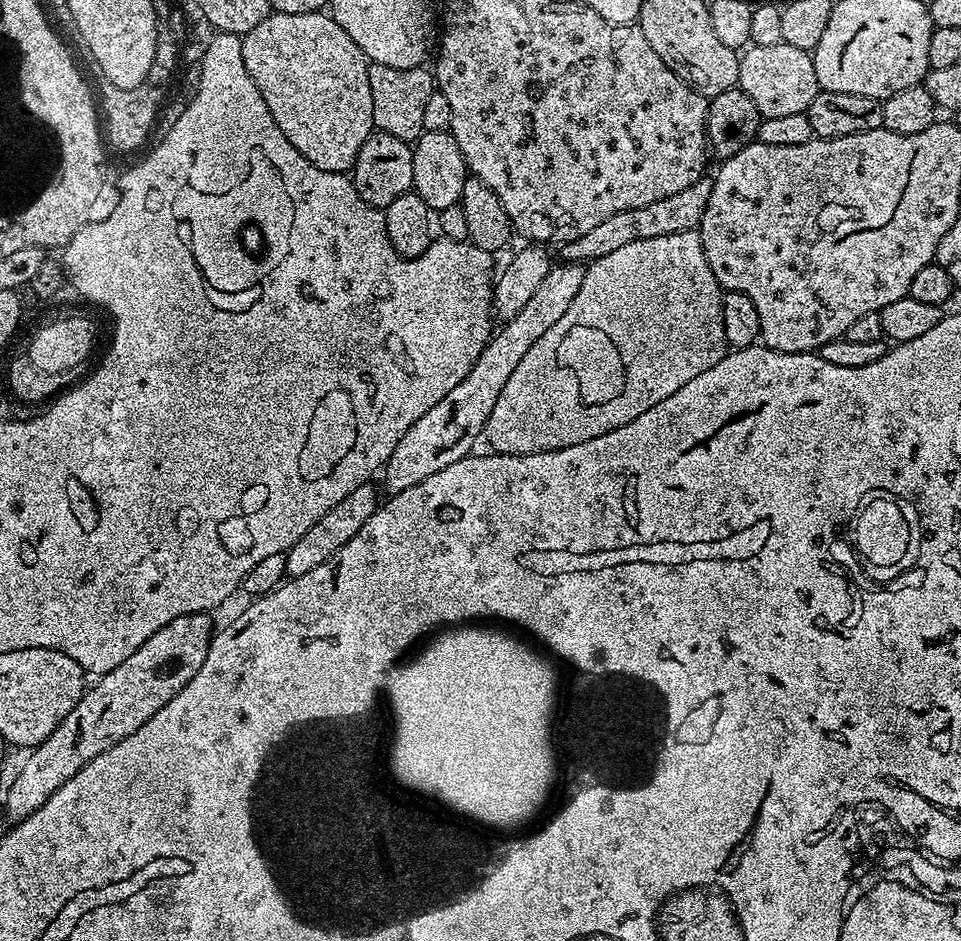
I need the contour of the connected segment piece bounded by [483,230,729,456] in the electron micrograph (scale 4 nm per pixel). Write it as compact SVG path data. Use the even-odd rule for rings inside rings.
M693 230L679 232L678 234L666 234L662 238L642 238L638 242L629 242L627 246L620 247L606 254L606 258L598 258L589 263L584 269L582 286L578 289L578 295L574 302L570 302L570 310L550 326L546 334L534 346L530 346L526 358L518 362L518 370L510 374L510 382L502 386L502 394L498 394L498 402L494 402L494 414L484 427L483 439L493 453L502 456L525 456L531 452L549 452L566 446L578 446L578 442L590 442L590 438L598 438L598 434L610 434L610 430L618 430L618 426L626 426L626 422L634 422L638 414L646 414L650 406L658 406L670 394L682 390L690 378L698 378L705 370L710 370L729 351L726 342L726 330L722 326L722 302L724 292L721 289L718 278L714 278L714 270L710 270L710 262L706 262L706 254L700 251L700 233Z

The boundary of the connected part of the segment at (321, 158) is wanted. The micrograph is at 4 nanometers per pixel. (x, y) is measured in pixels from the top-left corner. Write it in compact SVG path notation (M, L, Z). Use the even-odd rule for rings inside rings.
M273 11L271 16L258 22L258 26L254 26L254 30L250 30L242 37L242 62L246 62L246 70L250 74L250 78L254 78L254 86L258 86L266 106L270 106L270 114L274 114L274 122L278 126L278 130L282 130L282 134L286 134L286 138L290 138L290 146L294 146L294 150L298 150L298 154L302 154L302 158L306 158L306 162L314 162L314 166L318 166L318 170L351 173L352 167L356 165L358 150L362 150L362 142L366 142L366 138L374 131L372 123L374 102L370 98L370 74L368 73L370 61L357 42L354 42L353 38L350 38L350 35L346 34L341 26L338 26L335 18L323 11L307 12L306 14L286 14Z

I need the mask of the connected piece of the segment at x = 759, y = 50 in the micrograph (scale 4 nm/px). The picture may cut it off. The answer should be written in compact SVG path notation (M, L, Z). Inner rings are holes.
M786 43L749 47L740 56L738 86L747 94L750 102L758 106L761 117L770 118L783 118L786 114L807 112L810 102L814 102L814 98L822 91L818 74L814 74L811 55L798 50L798 46Z

